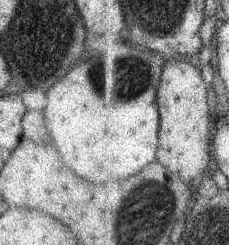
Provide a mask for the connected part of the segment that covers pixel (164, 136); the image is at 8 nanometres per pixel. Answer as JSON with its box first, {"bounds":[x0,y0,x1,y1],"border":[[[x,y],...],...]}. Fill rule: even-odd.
{"bounds":[156,59,213,183],"border":[[[168,59],[159,87],[159,108],[161,113],[159,150],[156,161],[178,174],[188,183],[195,183],[202,175],[209,173],[211,163],[211,133],[213,117],[208,105],[208,89],[200,71],[192,63]]]}

